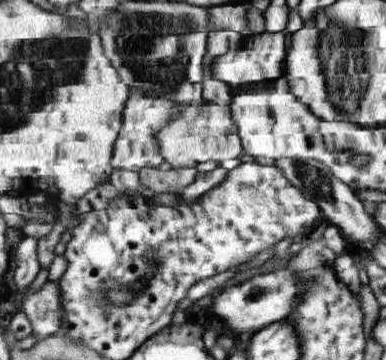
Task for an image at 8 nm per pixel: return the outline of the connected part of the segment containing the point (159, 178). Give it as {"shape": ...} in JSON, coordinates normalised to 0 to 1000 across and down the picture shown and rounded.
{"shape":[[[378,461],[378,467],[358,472],[363,506],[383,517],[386,536],[394,539],[427,533],[459,542],[459,533],[474,533],[482,519],[510,497],[513,481],[510,464],[443,467],[440,472],[420,475]]]}

